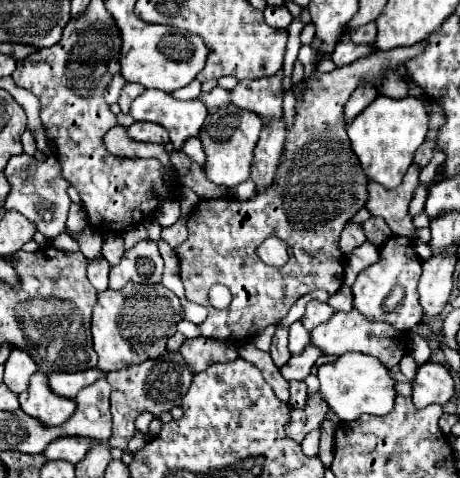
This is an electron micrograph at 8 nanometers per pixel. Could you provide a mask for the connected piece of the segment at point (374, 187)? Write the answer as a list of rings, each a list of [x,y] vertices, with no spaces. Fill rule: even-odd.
[[[415,163],[409,167],[403,183],[397,189],[385,189],[383,185],[369,181],[367,209],[373,215],[383,217],[395,235],[415,240],[415,227],[409,215],[409,201],[413,199],[413,191],[417,189],[417,185],[419,185],[419,167]]]

